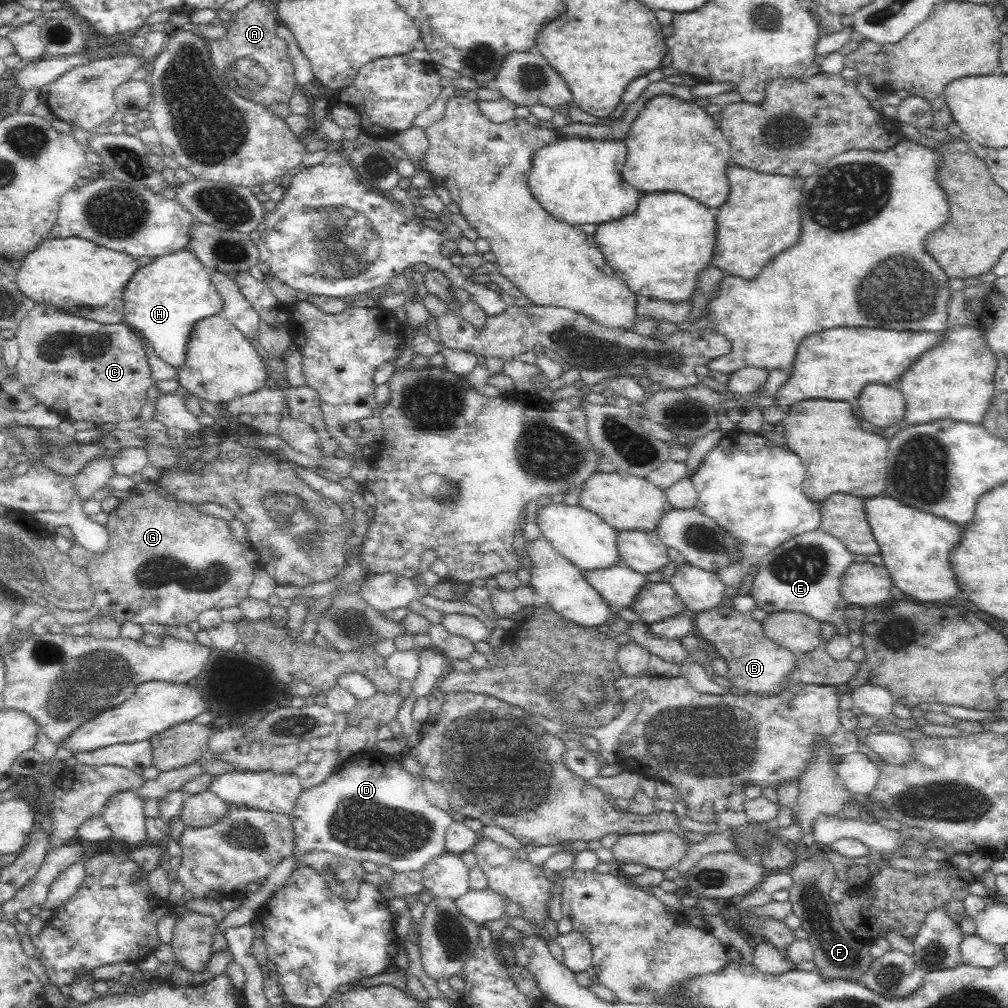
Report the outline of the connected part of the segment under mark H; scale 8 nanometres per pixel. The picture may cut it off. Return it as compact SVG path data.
M181 251L174 255L160 256L136 272L133 280L124 288L123 322L148 341L158 358L173 366L174 371L177 372L186 363L188 344L196 323L204 318L217 315L223 306L222 297L218 294L216 287L212 285L209 267L204 267L200 260L189 251Z

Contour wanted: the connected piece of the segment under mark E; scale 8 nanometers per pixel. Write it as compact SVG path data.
M815 528L785 540L772 552L762 557L758 562L758 570L755 574L749 595L755 600L758 608L765 612L800 612L810 616L818 622L828 622L832 626L844 626L847 623L847 610L851 604L844 600L840 593L844 572L854 564L855 555L850 552L843 540Z

